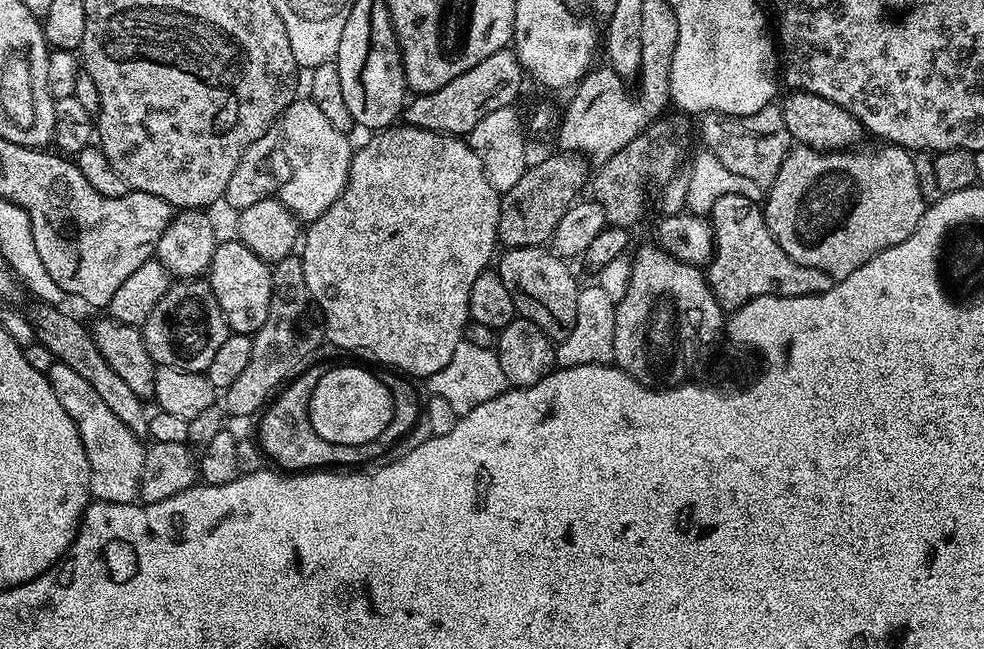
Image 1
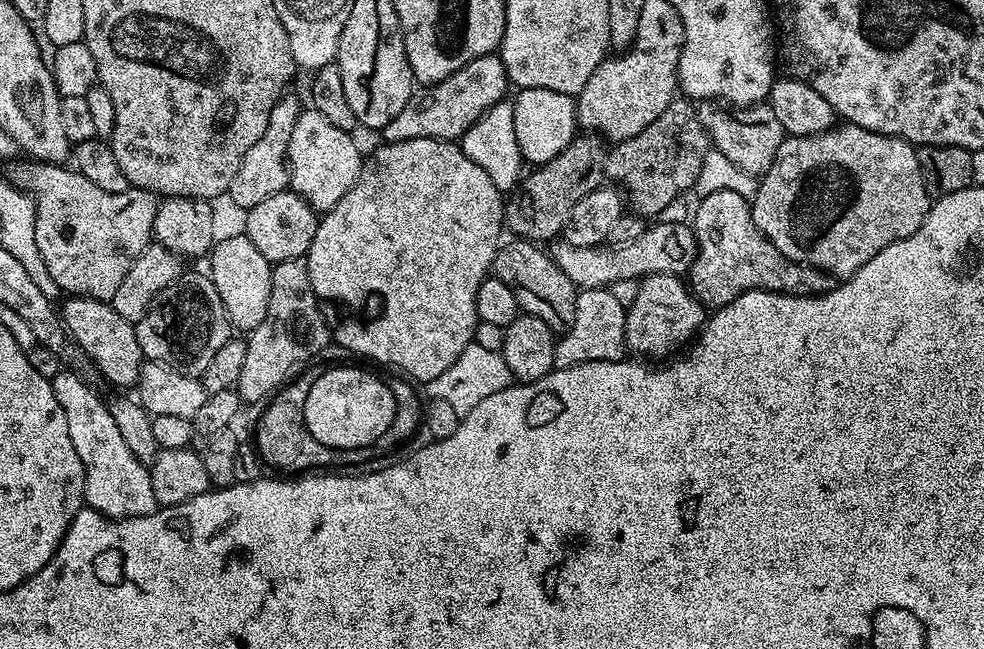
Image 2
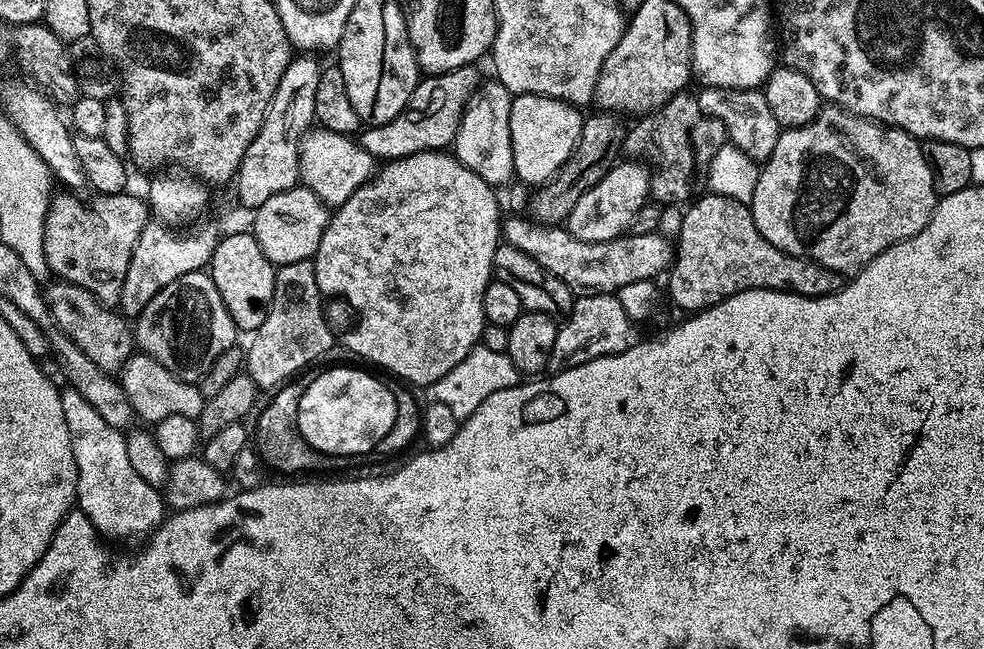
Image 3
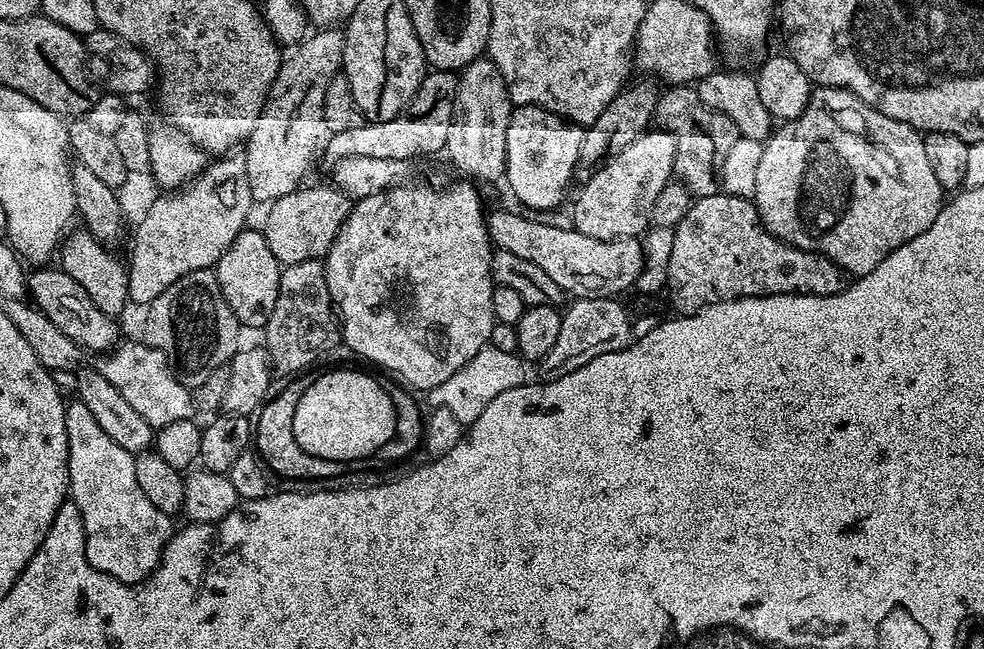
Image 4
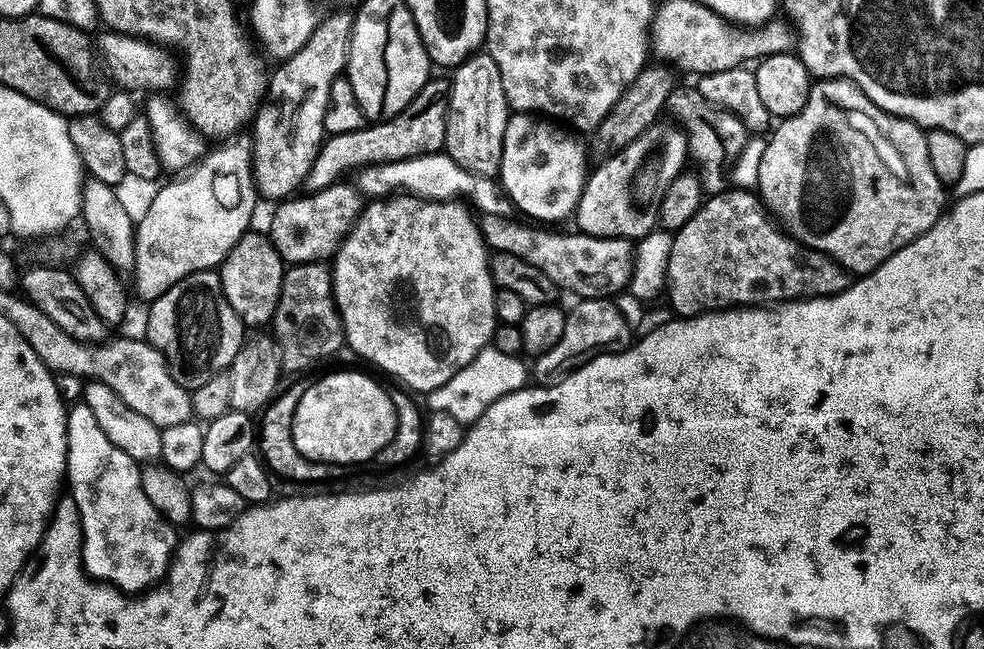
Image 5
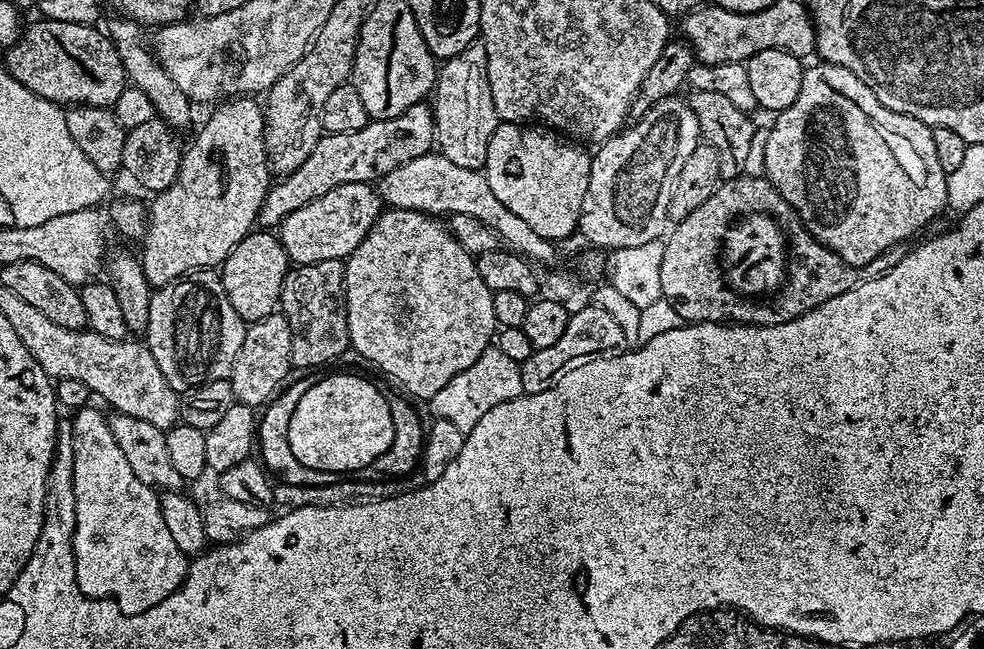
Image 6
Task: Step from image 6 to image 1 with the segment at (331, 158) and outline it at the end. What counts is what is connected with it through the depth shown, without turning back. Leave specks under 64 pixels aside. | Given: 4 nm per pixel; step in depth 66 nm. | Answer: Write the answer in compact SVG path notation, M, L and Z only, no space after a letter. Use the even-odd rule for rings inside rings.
M511 47L503 48L490 54L490 58L482 58L478 66L470 66L466 74L458 74L454 82L446 82L446 86L433 92L413 95L407 101L402 116L415 128L464 138L474 130L474 126L478 126L478 122L482 122L482 118L486 118L486 114L513 107L520 96L524 80L526 73L515 51Z

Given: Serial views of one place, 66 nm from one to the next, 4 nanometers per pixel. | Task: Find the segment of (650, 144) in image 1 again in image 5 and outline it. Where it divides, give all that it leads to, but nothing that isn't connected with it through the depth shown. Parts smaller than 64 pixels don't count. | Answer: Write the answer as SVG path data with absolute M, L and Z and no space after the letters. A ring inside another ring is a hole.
M677 86L669 96L667 111L673 112L675 119L683 126L688 135L688 150L691 159L700 163L699 173L708 196L716 196L727 192L730 188L732 165L742 154L746 142L750 138L749 129L730 110L720 108L714 102L702 98L695 86Z

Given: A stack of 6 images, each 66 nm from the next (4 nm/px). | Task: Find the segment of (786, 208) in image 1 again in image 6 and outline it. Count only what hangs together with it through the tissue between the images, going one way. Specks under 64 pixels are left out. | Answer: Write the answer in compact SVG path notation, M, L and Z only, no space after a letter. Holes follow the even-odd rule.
M816 62L816 65L805 67L802 78L802 90L798 90L798 98L786 110L782 110L775 117L772 128L767 129L766 162L764 163L764 176L786 198L786 202L799 214L804 229L818 242L822 242L838 258L842 258L850 267L863 270L867 264L886 249L896 245L903 245L919 228L924 228L948 204L948 177L938 162L938 153L934 151L934 138L932 128L923 124L918 118L907 116L901 112L890 110L876 97L874 90L858 78L850 70L837 64Z

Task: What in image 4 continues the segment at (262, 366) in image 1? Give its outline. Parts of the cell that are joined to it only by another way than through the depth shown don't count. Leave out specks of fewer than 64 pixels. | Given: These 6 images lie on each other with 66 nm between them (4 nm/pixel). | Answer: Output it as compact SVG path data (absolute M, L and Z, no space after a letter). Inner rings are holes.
M320 260L294 262L281 267L278 302L274 302L274 314L270 314L262 335L273 369L277 373L296 372L292 374L308 370L338 340L338 320L334 315L332 295L328 292L324 265Z

